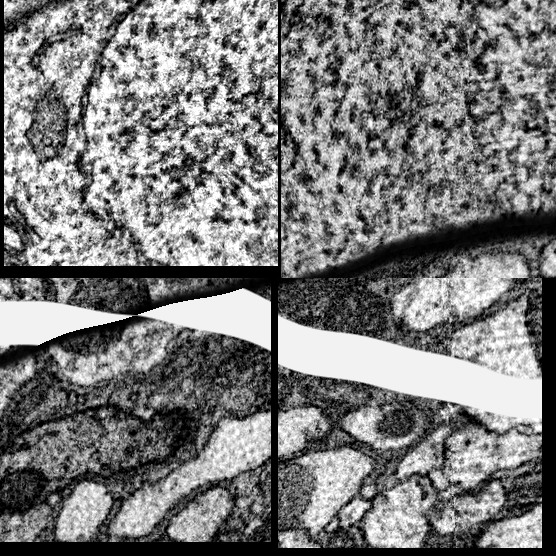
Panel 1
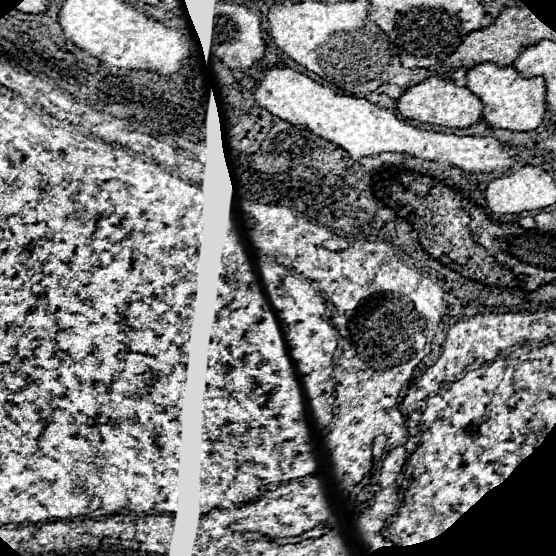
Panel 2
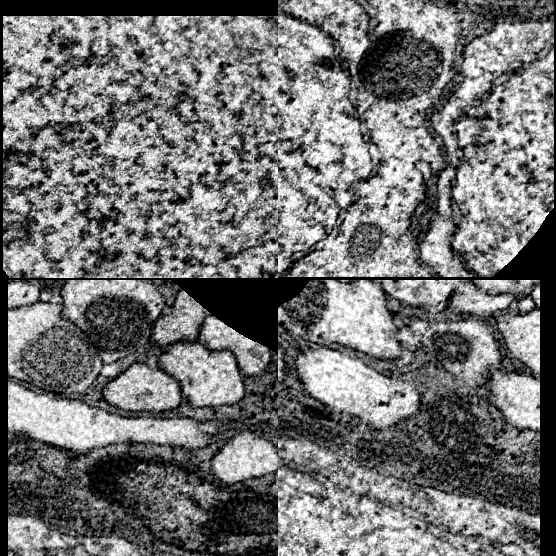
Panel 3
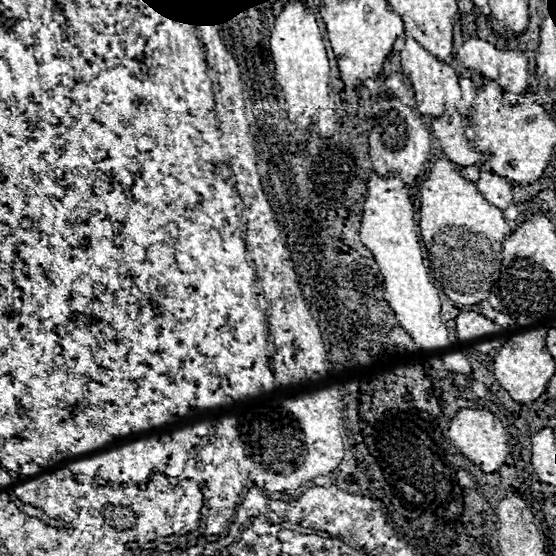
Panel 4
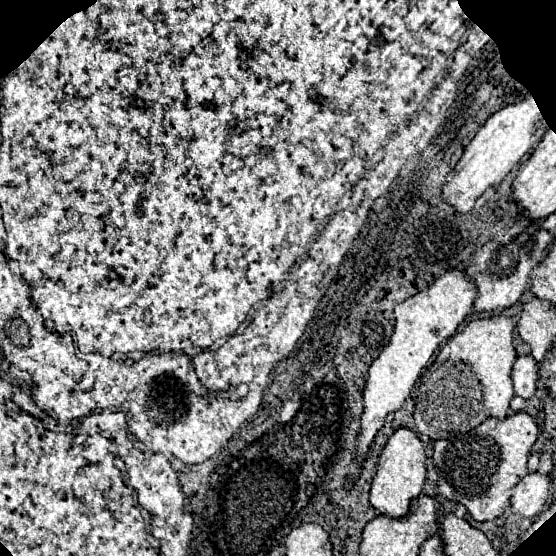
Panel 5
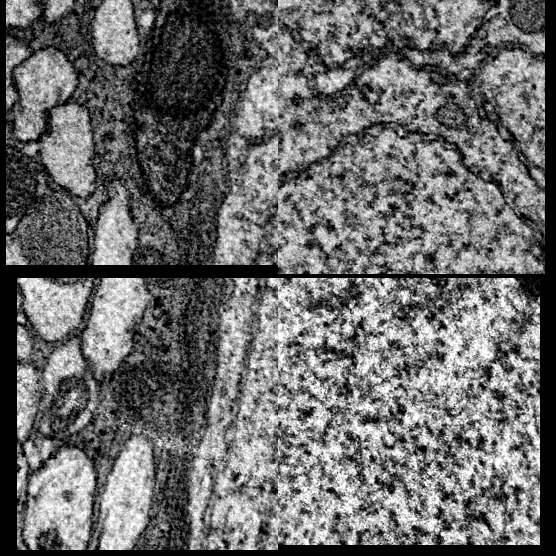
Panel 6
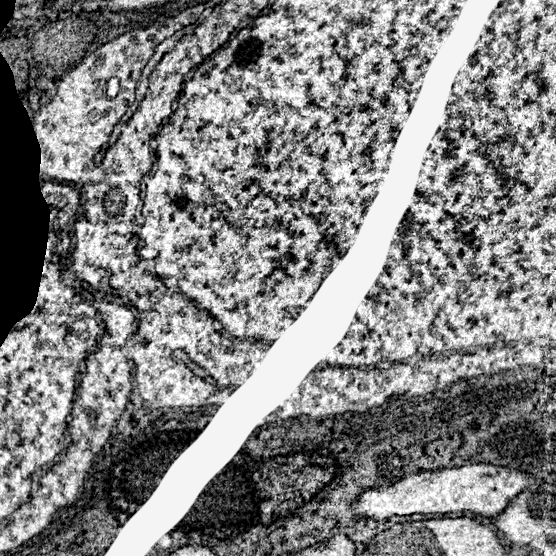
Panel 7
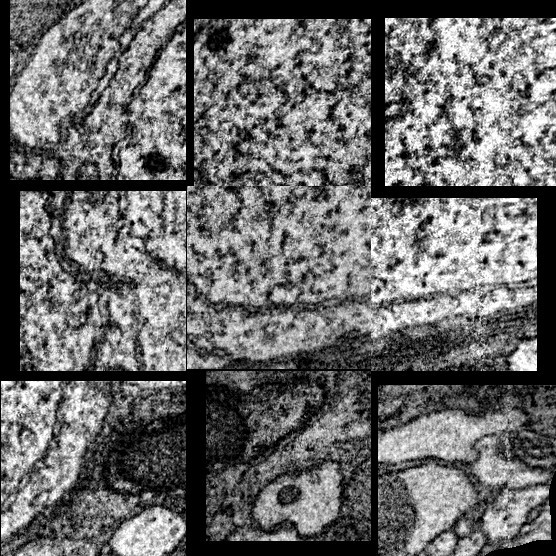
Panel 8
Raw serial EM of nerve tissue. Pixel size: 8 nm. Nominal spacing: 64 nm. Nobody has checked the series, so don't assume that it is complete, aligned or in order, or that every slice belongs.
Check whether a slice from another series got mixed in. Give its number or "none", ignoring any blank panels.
none

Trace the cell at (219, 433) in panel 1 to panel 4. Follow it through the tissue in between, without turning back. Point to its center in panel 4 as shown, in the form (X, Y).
(388, 228)

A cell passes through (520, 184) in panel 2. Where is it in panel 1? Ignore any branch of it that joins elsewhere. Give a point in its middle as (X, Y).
(82, 515)

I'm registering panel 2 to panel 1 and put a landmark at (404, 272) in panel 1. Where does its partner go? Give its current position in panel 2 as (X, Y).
(159, 106)

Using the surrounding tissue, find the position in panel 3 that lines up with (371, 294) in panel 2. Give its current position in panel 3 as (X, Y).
(378, 33)

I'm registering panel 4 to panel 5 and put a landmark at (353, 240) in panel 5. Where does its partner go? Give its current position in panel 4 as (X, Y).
(279, 224)

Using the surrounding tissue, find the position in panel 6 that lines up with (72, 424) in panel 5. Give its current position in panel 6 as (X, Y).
(370, 59)

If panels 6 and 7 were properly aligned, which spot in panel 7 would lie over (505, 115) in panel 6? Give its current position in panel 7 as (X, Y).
(93, 143)

